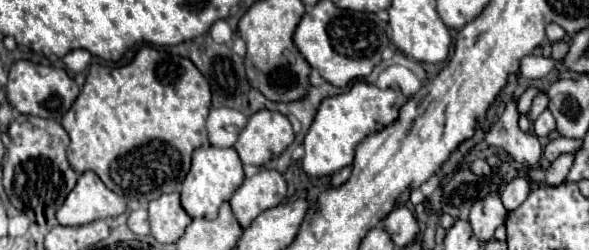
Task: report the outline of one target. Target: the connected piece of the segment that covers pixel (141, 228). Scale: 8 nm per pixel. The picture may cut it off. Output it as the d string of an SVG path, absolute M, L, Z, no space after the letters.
M138 208L138 210L130 212L130 216L128 216L128 228L130 228L134 234L150 234L148 210L146 210L146 208Z

